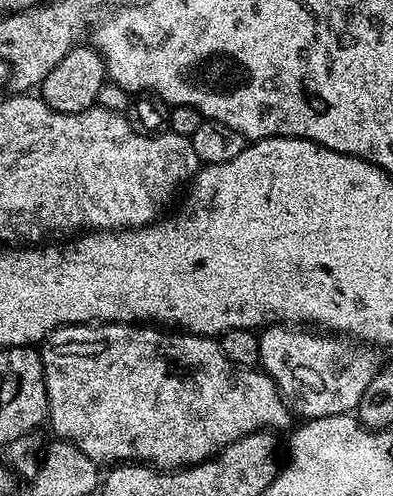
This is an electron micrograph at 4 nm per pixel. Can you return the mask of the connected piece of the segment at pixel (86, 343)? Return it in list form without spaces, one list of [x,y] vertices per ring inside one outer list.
[[[78,321],[73,325],[56,327],[45,336],[40,347],[42,364],[44,364],[44,381],[48,393],[48,427],[55,431],[59,440],[76,445],[80,453],[88,453],[92,461],[99,465],[117,465],[120,463],[145,463],[159,469],[181,469],[195,467],[205,459],[213,459],[225,447],[240,441],[240,437],[251,435],[267,429],[289,428],[292,412],[282,399],[278,386],[273,383],[261,369],[238,367],[228,357],[224,357],[222,344],[217,338],[205,335],[183,333],[178,329],[161,331],[158,325],[139,325],[134,321],[98,321],[91,325],[86,321]]]

